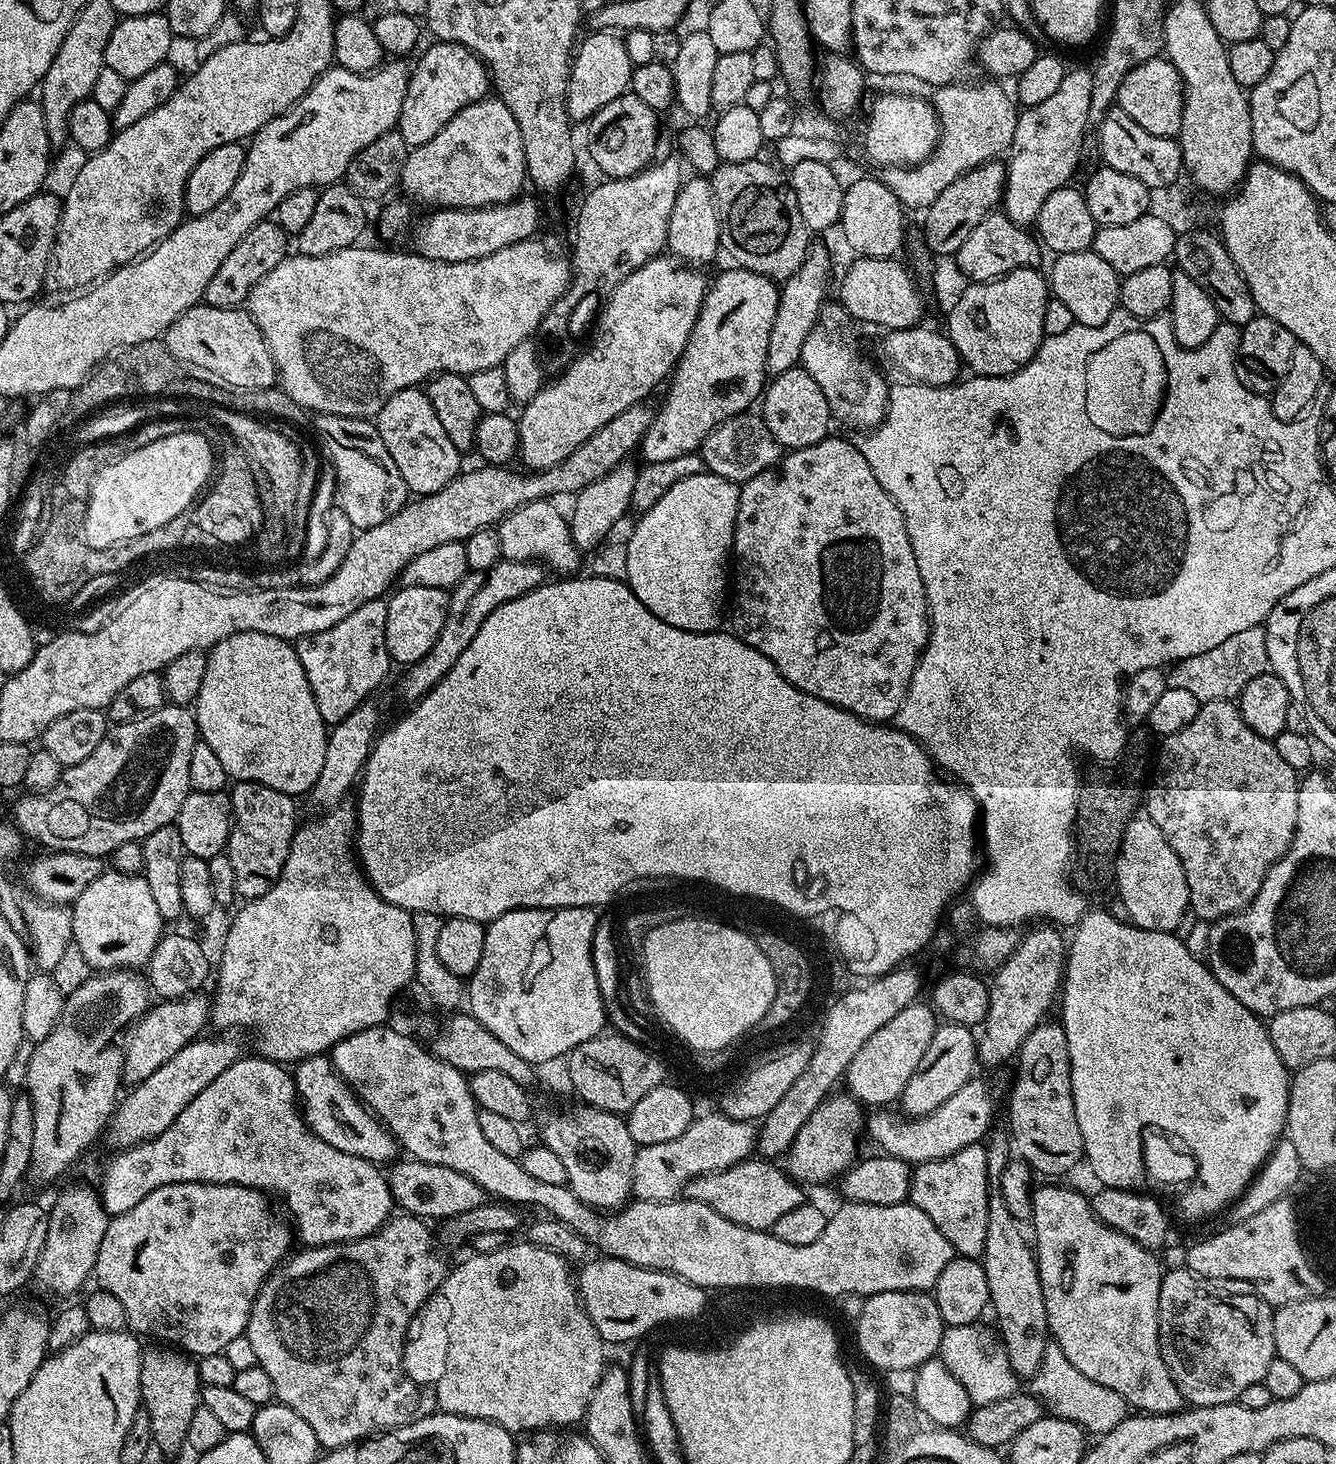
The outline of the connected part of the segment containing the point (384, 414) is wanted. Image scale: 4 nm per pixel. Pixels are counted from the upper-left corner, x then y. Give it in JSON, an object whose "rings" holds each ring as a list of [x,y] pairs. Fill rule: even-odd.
{"rings":[[[419,387],[398,390],[382,406],[382,410],[374,417],[374,423],[382,442],[386,442],[386,450],[390,450],[390,458],[394,458],[394,466],[398,466],[398,474],[402,474],[402,482],[406,482],[409,493],[417,497],[429,496],[442,486],[449,484],[462,471],[462,454],[446,438],[446,430],[442,430],[442,421],[434,414],[434,406],[430,402],[427,391]]]}

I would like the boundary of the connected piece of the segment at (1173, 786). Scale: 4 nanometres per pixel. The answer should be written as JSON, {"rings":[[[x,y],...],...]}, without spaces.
{"rings":[[[1205,700],[1201,703],[1198,714],[1194,714],[1194,722],[1190,726],[1182,726],[1178,734],[1170,734],[1159,741],[1160,753],[1155,753],[1154,768],[1156,764],[1156,773],[1151,773],[1150,783],[1146,788],[1146,815],[1166,834],[1166,842],[1174,846],[1174,854],[1182,862],[1182,870],[1186,870],[1186,884],[1190,890],[1191,915],[1197,916],[1200,920],[1215,922],[1229,916],[1235,912],[1243,912],[1245,906],[1256,897],[1260,892],[1262,882],[1266,874],[1286,854],[1290,842],[1296,833],[1298,826],[1298,790],[1300,789],[1300,780],[1298,773],[1288,763],[1278,755],[1275,743],[1266,737],[1260,737],[1255,730],[1243,720],[1239,707],[1231,700]]]}

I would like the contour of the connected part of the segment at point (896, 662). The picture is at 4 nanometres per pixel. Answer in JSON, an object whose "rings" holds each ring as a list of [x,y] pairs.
{"rings":[[[832,434],[814,446],[789,451],[780,463],[762,470],[762,474],[747,480],[740,489],[732,551],[734,599],[730,604],[730,624],[732,620],[730,628],[736,637],[746,642],[746,646],[766,654],[766,658],[774,662],[780,676],[786,678],[786,682],[790,682],[798,690],[814,698],[822,698],[836,708],[852,712],[869,722],[888,722],[895,718],[908,692],[916,663],[920,661],[924,647],[928,644],[930,631],[928,599],[922,574],[918,574],[918,562],[910,546],[910,534],[906,530],[902,510],[890,498],[890,494],[882,490],[878,478],[874,478],[874,470],[870,470],[866,458],[862,458],[859,447],[848,440],[839,440],[836,434]]]}

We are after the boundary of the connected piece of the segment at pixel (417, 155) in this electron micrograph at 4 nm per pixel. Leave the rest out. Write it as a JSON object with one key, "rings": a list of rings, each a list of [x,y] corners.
{"rings":[[[485,98],[458,110],[430,142],[409,151],[399,187],[404,188],[405,197],[432,204],[428,206],[488,208],[521,195],[520,187],[525,187],[527,174],[522,130],[518,130],[514,114],[510,114],[503,100]]]}

